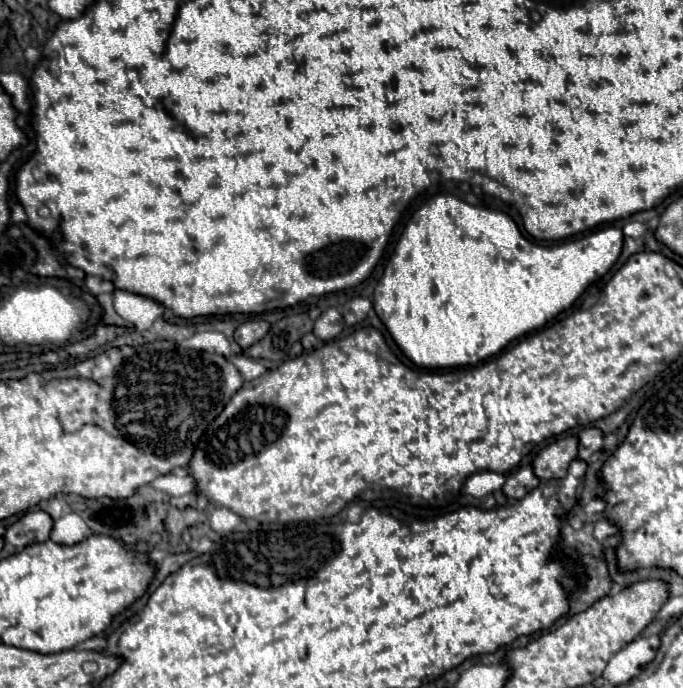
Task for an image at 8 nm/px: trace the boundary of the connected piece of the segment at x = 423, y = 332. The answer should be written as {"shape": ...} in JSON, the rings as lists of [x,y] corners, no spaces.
{"shape":[[[440,194],[440,196],[434,196],[429,199],[408,222],[408,226],[404,228],[398,244],[396,244],[396,250],[384,270],[384,276],[382,280],[378,282],[376,290],[374,290],[374,310],[378,314],[378,318],[386,324],[388,332],[392,334],[392,338],[396,340],[396,344],[400,346],[400,350],[418,366],[422,366],[425,369],[448,369],[456,368],[456,366],[474,366],[490,356],[496,356],[502,348],[506,348],[514,338],[520,338],[532,330],[538,330],[542,326],[546,326],[550,320],[554,320],[560,312],[568,310],[578,298],[580,294],[596,280],[600,280],[612,266],[614,262],[618,260],[620,252],[622,252],[622,242],[624,242],[624,234],[620,228],[604,228],[604,230],[598,230],[598,232],[592,232],[590,236],[586,238],[580,238],[580,240],[572,240],[572,242],[564,242],[564,244],[558,244],[554,248],[542,248],[542,246],[536,246],[532,242],[528,242],[516,222],[504,214],[504,212],[498,212],[498,210],[488,210],[488,208],[478,208],[478,206],[470,206],[466,202],[462,202],[460,198],[456,196],[450,196],[450,194]]]}

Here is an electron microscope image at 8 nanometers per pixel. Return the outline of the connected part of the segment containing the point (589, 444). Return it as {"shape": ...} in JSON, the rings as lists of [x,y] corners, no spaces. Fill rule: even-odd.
{"shape":[[[598,428],[580,430],[578,440],[580,440],[580,446],[578,446],[578,458],[580,460],[588,460],[588,456],[602,450],[602,446],[604,446],[604,434]]]}

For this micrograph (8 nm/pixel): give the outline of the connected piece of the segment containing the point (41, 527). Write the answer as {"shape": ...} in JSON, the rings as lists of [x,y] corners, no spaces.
{"shape":[[[32,510],[26,512],[16,524],[6,530],[6,552],[22,552],[22,548],[50,538],[54,520],[48,512]]]}

